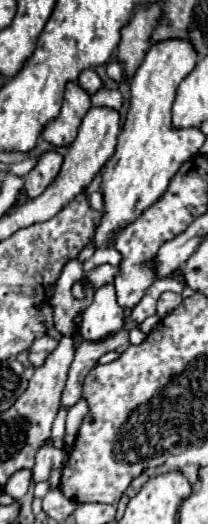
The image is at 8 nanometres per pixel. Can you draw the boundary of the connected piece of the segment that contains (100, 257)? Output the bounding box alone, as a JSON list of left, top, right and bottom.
[82,247,122,271]

